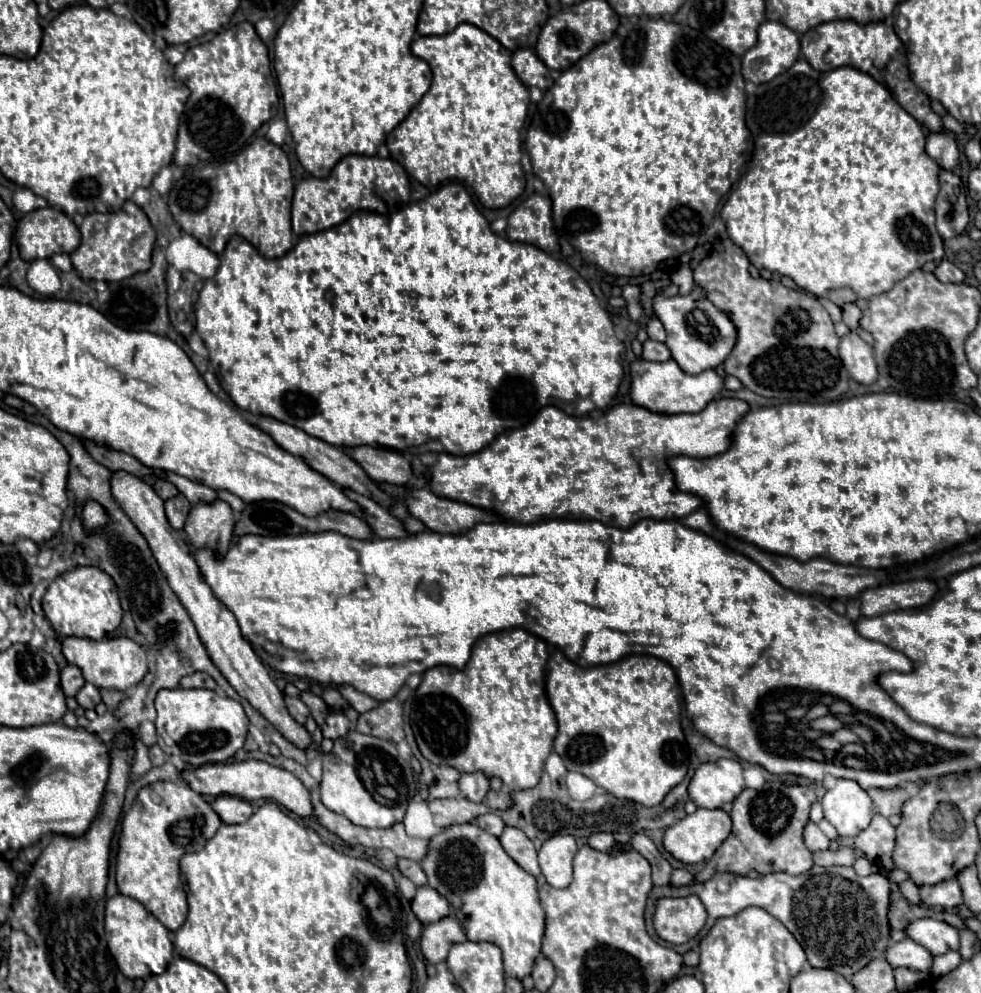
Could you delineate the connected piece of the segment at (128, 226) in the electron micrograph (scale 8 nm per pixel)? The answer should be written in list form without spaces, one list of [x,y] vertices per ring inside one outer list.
[[[127,201],[127,211],[117,213],[89,213],[81,225],[81,245],[71,253],[71,261],[81,279],[101,279],[101,281],[121,281],[139,271],[151,267],[151,249],[155,241],[155,231],[133,201]]]

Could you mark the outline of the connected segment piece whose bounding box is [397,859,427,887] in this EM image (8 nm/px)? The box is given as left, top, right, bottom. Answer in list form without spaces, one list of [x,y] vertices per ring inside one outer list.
[[[399,859],[397,867],[399,867],[399,871],[401,871],[405,877],[409,877],[417,887],[421,887],[421,885],[427,883],[427,877],[425,877],[425,873],[423,873],[423,869],[421,869],[421,865],[419,865],[417,861]]]

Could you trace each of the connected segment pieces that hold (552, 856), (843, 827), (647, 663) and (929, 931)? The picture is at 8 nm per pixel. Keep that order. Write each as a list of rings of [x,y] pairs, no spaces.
[[[555,835],[539,849],[539,865],[551,887],[563,889],[573,881],[573,857],[577,843],[571,835]]]
[[[839,779],[837,785],[823,795],[821,805],[825,819],[841,837],[855,837],[871,823],[875,815],[867,791],[847,779]]]
[[[559,649],[551,653],[549,663],[547,663],[547,697],[549,703],[557,715],[557,723],[559,723],[559,733],[555,737],[555,751],[561,755],[565,767],[569,771],[577,771],[583,773],[585,777],[589,777],[595,785],[603,787],[607,793],[611,793],[613,797],[621,797],[621,799],[631,799],[635,803],[641,803],[645,807],[655,807],[663,801],[663,797],[677,785],[683,781],[683,777],[687,775],[689,769],[689,751],[685,747],[685,735],[681,731],[681,705],[679,705],[679,683],[677,683],[677,675],[673,671],[673,667],[669,667],[669,663],[651,657],[651,655],[629,655],[623,657],[615,663],[609,665],[595,665],[595,667],[579,667],[575,663],[571,663]]]
[[[917,919],[905,927],[905,933],[915,943],[923,945],[931,955],[941,955],[949,949],[959,949],[959,931],[945,921]]]

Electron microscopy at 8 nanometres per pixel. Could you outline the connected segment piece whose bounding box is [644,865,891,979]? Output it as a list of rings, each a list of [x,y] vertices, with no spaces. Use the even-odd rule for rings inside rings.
[[[815,865],[807,873],[787,875],[787,873],[769,873],[759,877],[743,877],[733,873],[715,873],[711,879],[699,883],[693,881],[683,887],[663,885],[653,887],[647,897],[644,917],[646,930],[659,945],[669,945],[657,937],[653,925],[653,913],[657,897],[661,895],[699,895],[707,909],[707,929],[695,939],[675,945],[677,953],[685,953],[695,949],[701,937],[711,929],[711,925],[719,917],[731,917],[745,907],[763,907],[773,917],[777,917],[801,943],[807,953],[807,959],[813,967],[833,969],[843,977],[851,977],[859,969],[863,969],[871,959],[881,957],[889,943],[889,923],[887,923],[887,907],[889,907],[889,881],[881,873],[873,873],[867,877],[855,875],[853,867],[819,867]]]

